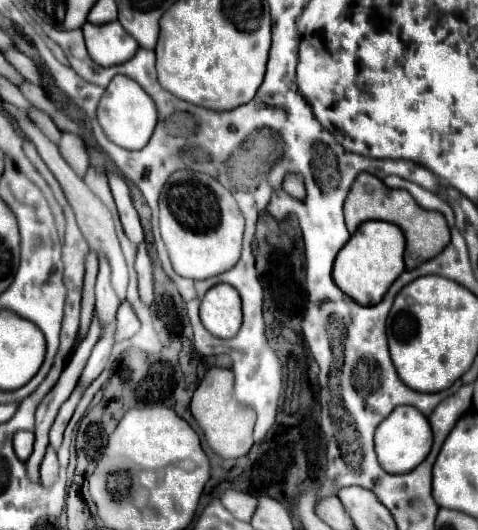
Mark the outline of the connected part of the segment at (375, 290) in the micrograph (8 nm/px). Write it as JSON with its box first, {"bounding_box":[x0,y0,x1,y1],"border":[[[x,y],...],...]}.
{"bounding_box":[334,220,404,306],"border":[[[370,220],[360,224],[356,234],[348,240],[348,244],[338,252],[334,262],[334,282],[336,286],[360,302],[362,306],[378,304],[392,282],[404,272],[404,232],[396,228],[396,224]]]}

